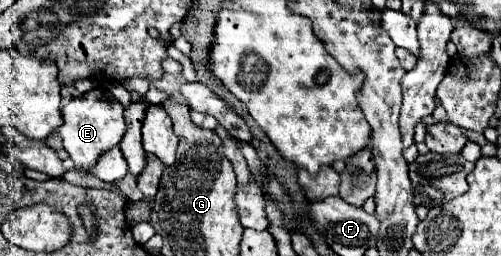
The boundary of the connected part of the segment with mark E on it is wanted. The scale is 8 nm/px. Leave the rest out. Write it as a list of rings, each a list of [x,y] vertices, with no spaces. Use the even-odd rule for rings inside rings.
[[[98,88],[84,92],[78,98],[72,98],[62,108],[62,118],[64,118],[64,124],[58,128],[58,134],[62,136],[64,150],[74,160],[76,170],[86,170],[94,166],[102,152],[120,144],[120,138],[124,136],[124,130],[126,130],[122,104],[112,94]]]

